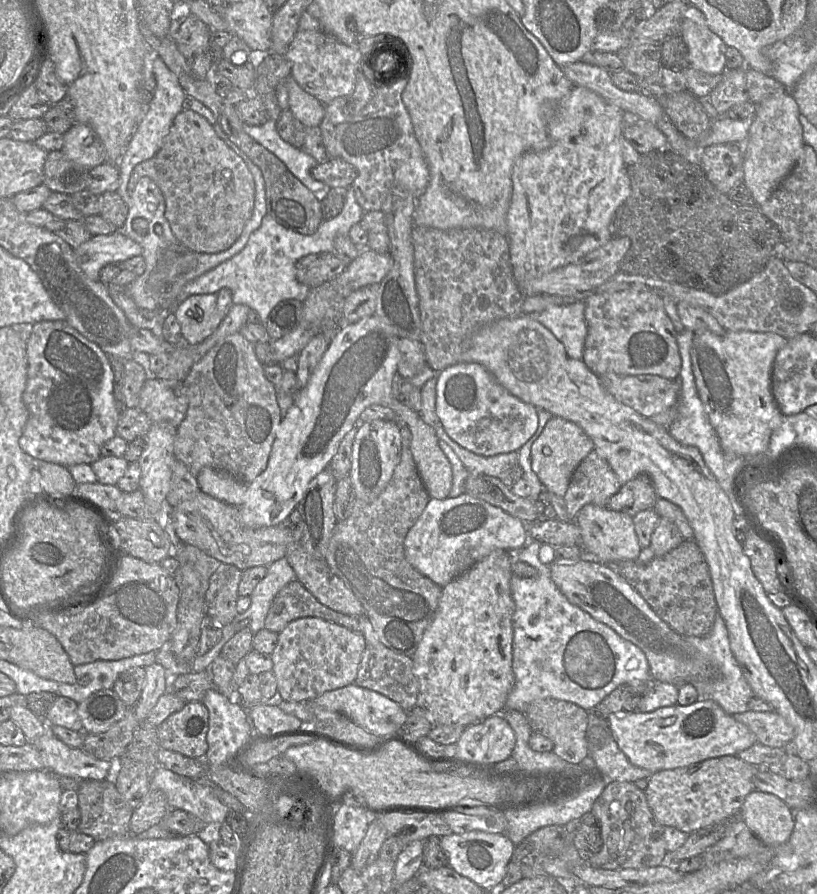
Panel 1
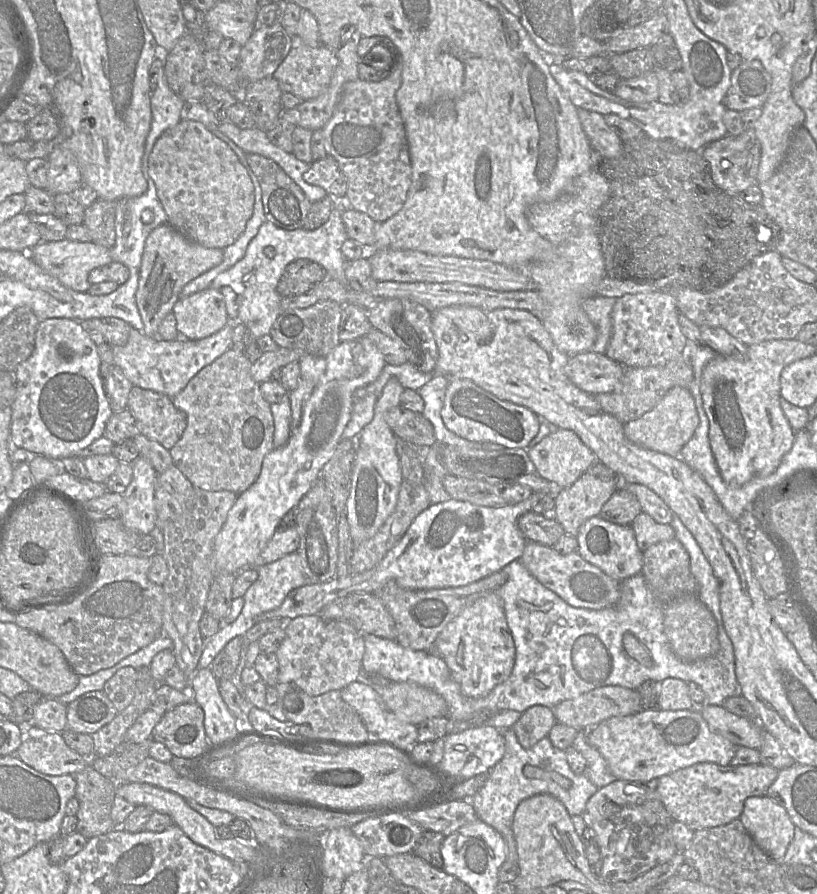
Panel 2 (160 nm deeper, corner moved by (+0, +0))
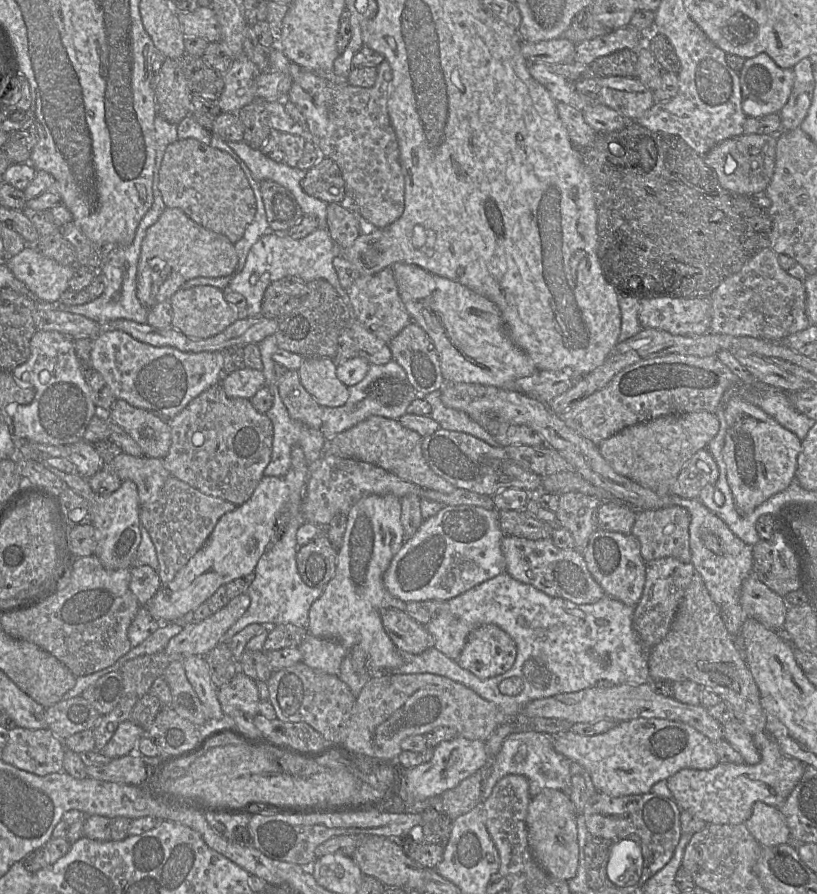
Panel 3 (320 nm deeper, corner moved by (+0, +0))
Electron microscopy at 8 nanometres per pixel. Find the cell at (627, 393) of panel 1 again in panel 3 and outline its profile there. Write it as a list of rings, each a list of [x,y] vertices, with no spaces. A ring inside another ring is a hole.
[[[570,368],[540,370],[530,376],[515,380],[510,389],[548,404],[572,388],[581,377]]]

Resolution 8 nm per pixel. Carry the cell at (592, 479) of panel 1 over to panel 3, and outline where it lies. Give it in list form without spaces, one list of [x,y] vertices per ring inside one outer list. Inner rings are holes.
[[[580,492],[559,495],[555,526],[567,529],[573,536],[575,550],[583,552],[597,530],[597,510],[603,501]]]

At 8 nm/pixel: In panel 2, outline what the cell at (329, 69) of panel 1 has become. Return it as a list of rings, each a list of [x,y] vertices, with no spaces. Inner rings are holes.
[[[296,41],[272,76],[283,93],[294,94],[302,101],[309,100],[328,88],[338,62],[333,49],[323,44],[311,47]]]

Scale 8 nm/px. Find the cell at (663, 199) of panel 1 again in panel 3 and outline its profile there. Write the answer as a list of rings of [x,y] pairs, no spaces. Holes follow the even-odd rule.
[[[628,121],[621,130],[597,132],[594,142],[585,149],[579,149],[581,160],[588,170],[594,190],[598,213],[598,259],[605,278],[621,295],[639,298],[671,296],[681,298],[710,297],[712,292],[728,277],[736,274],[755,254],[774,244],[774,224],[768,214],[771,200],[765,192],[739,195],[721,187],[716,173],[708,167],[703,156],[697,154],[677,134],[654,132],[636,121]]]

